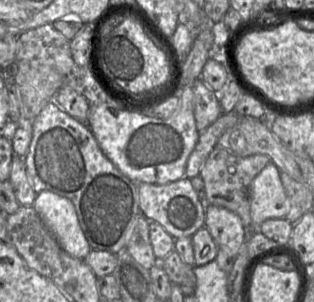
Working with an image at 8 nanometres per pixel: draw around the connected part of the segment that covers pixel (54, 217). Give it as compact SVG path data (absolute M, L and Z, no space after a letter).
M43 191L37 194L32 206L70 256L81 260L88 256L92 249L69 199Z

